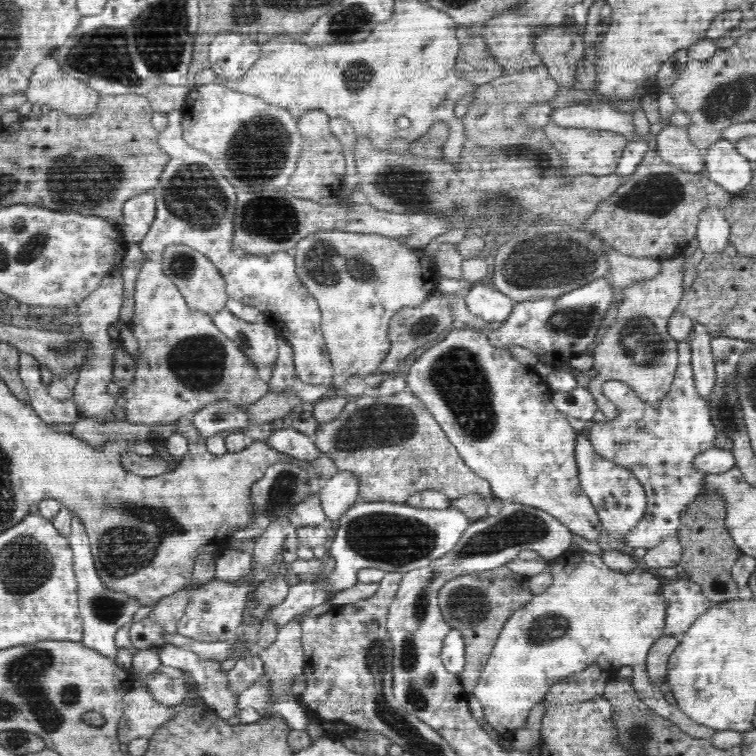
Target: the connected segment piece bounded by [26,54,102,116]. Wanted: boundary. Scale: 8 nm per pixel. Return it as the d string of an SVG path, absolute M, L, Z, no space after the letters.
M55 54L49 55L43 62L40 62L29 79L26 97L32 105L48 105L50 110L58 110L70 116L89 115L99 108L101 94L89 88L84 82L64 73L60 69Z

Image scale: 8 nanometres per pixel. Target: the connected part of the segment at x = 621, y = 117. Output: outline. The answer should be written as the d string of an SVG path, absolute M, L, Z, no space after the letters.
M586 102L556 108L550 114L550 122L560 127L586 127L587 129L610 130L625 136L635 132L634 118L626 111L614 109L612 103L594 104L588 106Z

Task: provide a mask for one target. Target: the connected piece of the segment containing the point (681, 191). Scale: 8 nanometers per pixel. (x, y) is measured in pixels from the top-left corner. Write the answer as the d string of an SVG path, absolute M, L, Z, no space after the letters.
M648 151L638 164L634 174L628 177L625 184L620 186L613 196L602 201L598 208L590 214L584 227L597 236L612 249L631 257L648 257L660 261L673 257L674 254L683 254L684 249L694 236L697 236L699 214L712 205L723 210L730 204L732 194L709 179L706 173L690 174L676 169L672 164L665 162L656 151Z

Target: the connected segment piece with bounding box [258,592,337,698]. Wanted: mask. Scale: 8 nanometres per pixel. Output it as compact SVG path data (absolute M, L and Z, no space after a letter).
M330 592L328 601L324 604L319 604L294 616L288 623L281 626L276 641L267 646L266 650L258 653L263 662L265 676L269 678L269 690L273 698L278 698L284 692L291 690L294 678L302 676L306 669L304 648L301 644L300 621L302 616L313 618L327 612L334 606L330 601L336 593Z

